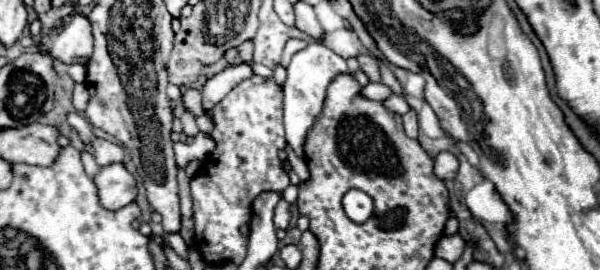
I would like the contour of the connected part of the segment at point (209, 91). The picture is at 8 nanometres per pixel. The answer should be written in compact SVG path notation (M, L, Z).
M236 64L236 66L228 66L226 70L222 70L220 74L216 74L214 78L210 78L204 84L202 90L202 106L204 110L212 108L216 102L220 102L238 82L252 78L252 64Z

